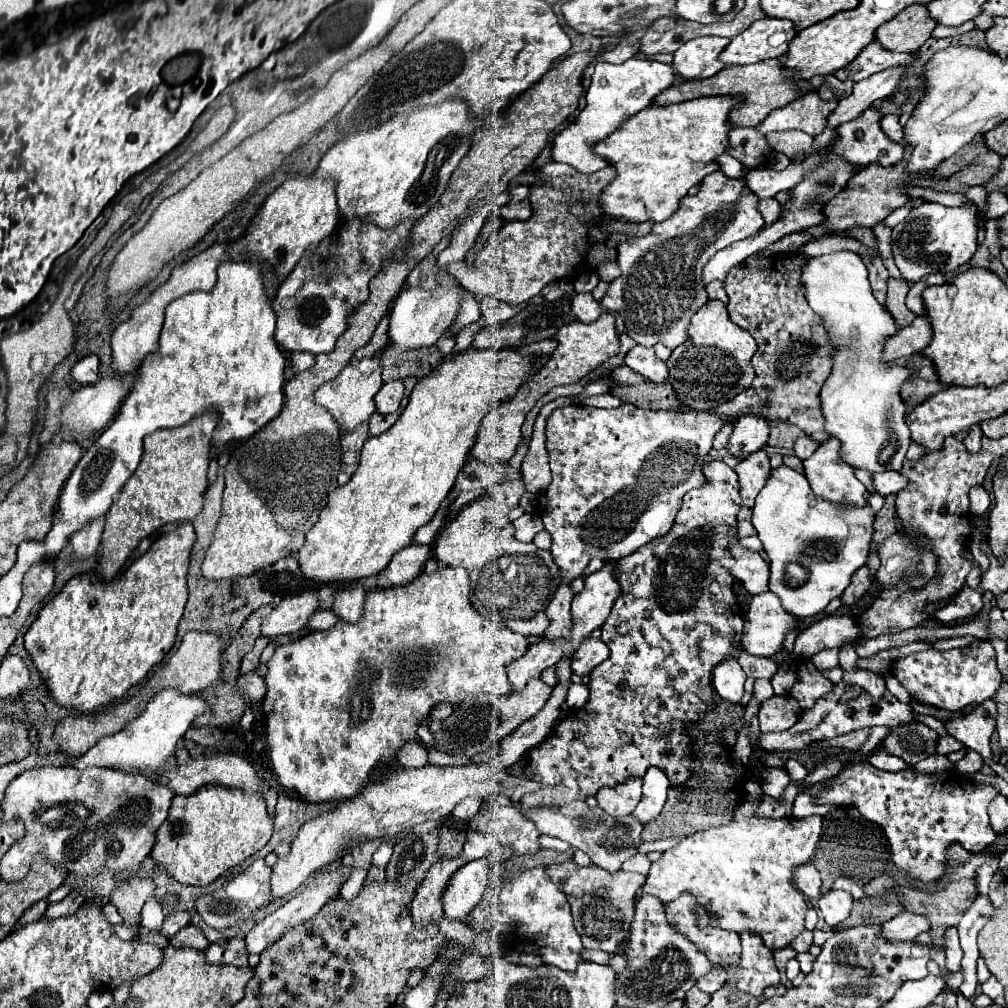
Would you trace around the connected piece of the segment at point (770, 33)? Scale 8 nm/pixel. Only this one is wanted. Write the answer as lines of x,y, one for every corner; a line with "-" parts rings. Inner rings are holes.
766,16
732,38
726,50
720,54
720,60
726,64
744,66
768,58
782,58
794,36
796,30
792,28
792,22

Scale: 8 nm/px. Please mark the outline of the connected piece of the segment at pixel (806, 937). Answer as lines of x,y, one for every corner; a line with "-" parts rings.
804,930
796,936
796,940
792,942
792,948
796,952
808,952
808,948
812,946
812,932
810,930

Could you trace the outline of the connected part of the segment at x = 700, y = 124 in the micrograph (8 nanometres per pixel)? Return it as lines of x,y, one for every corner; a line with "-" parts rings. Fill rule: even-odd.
704,96
680,104
670,104
670,106
648,106
648,110
640,110
638,114
628,118
628,122
620,126
620,130
596,142
592,148
594,154
602,156
616,170
614,180
608,186
604,186
600,192
602,212
616,220
624,220
632,224
640,224
640,222
658,224
670,218
678,208
678,200
686,196
692,186
698,186
704,176
718,170
718,164
714,164
712,160
728,150
728,130
730,130
728,114
736,102
740,102
740,98

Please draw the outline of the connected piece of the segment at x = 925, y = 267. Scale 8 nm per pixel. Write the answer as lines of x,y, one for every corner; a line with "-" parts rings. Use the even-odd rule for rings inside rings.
924,202
892,228
892,256
906,282
918,282
926,274
948,274
968,264
976,252
978,212
974,206
946,208
936,202

